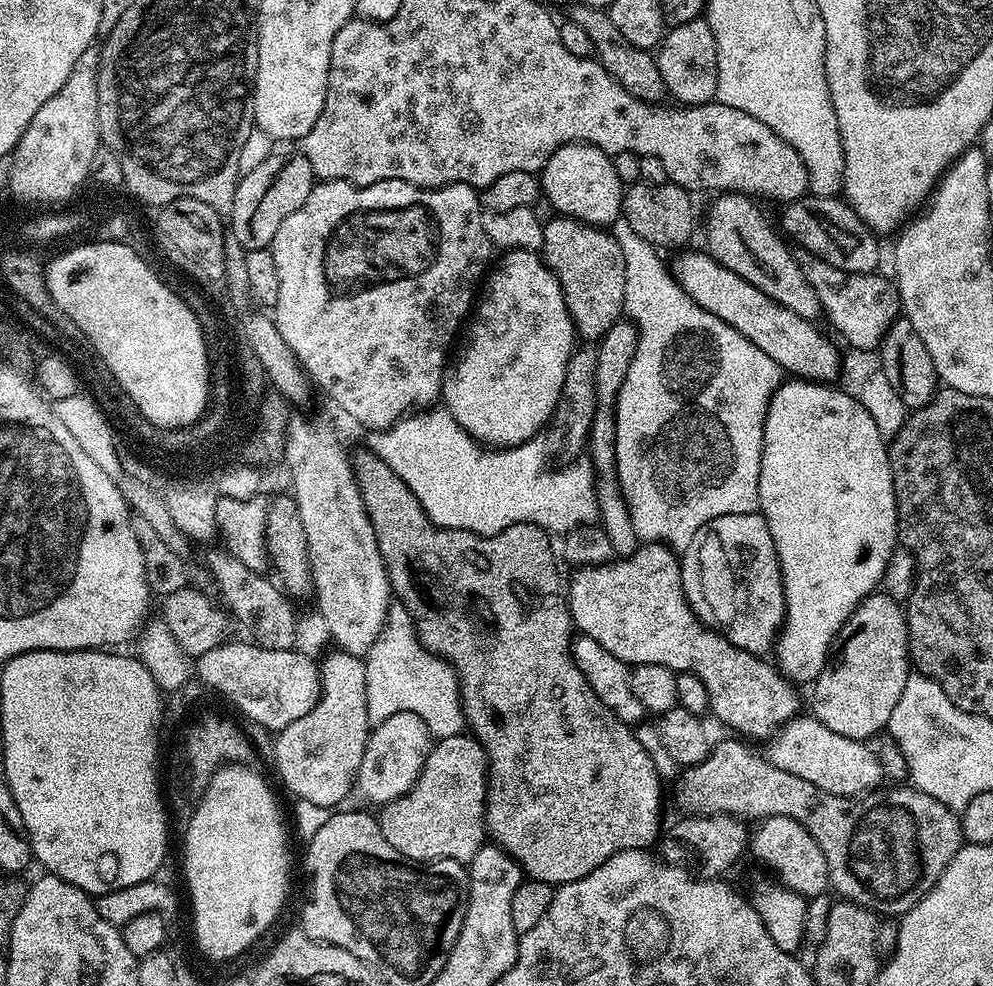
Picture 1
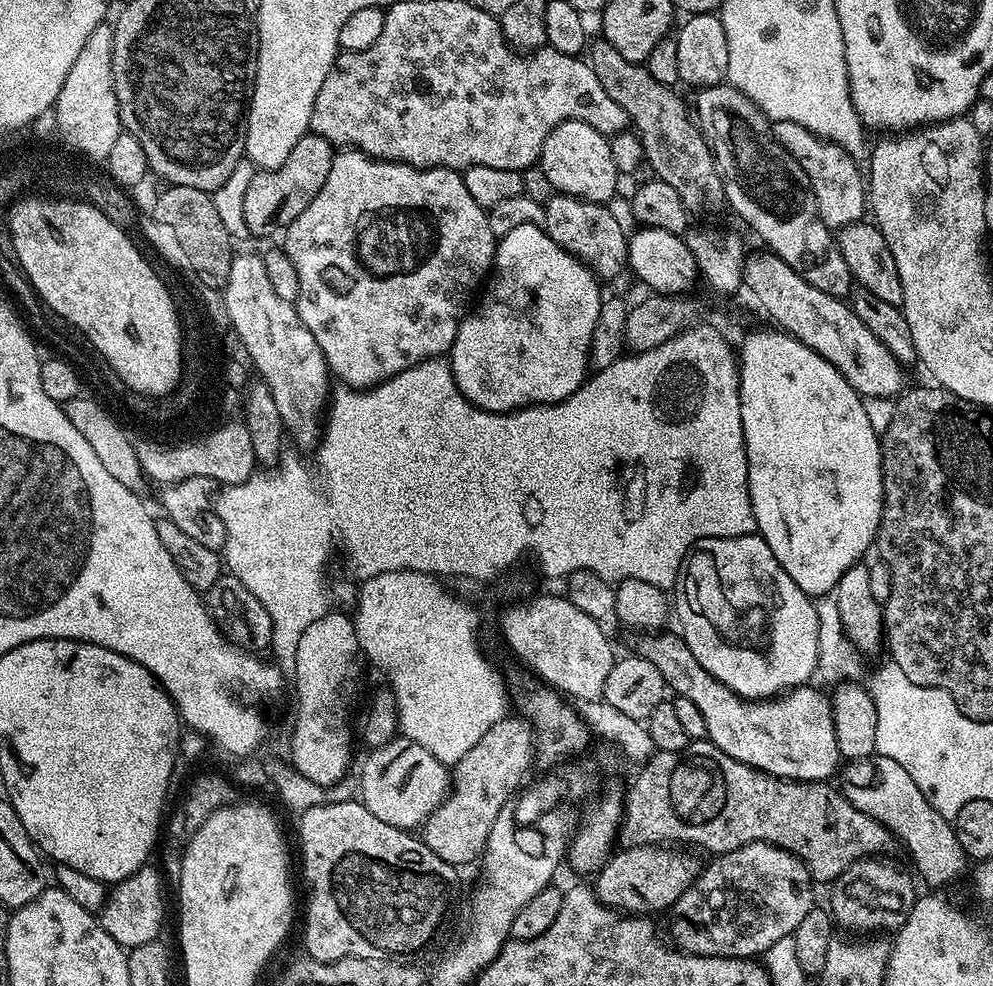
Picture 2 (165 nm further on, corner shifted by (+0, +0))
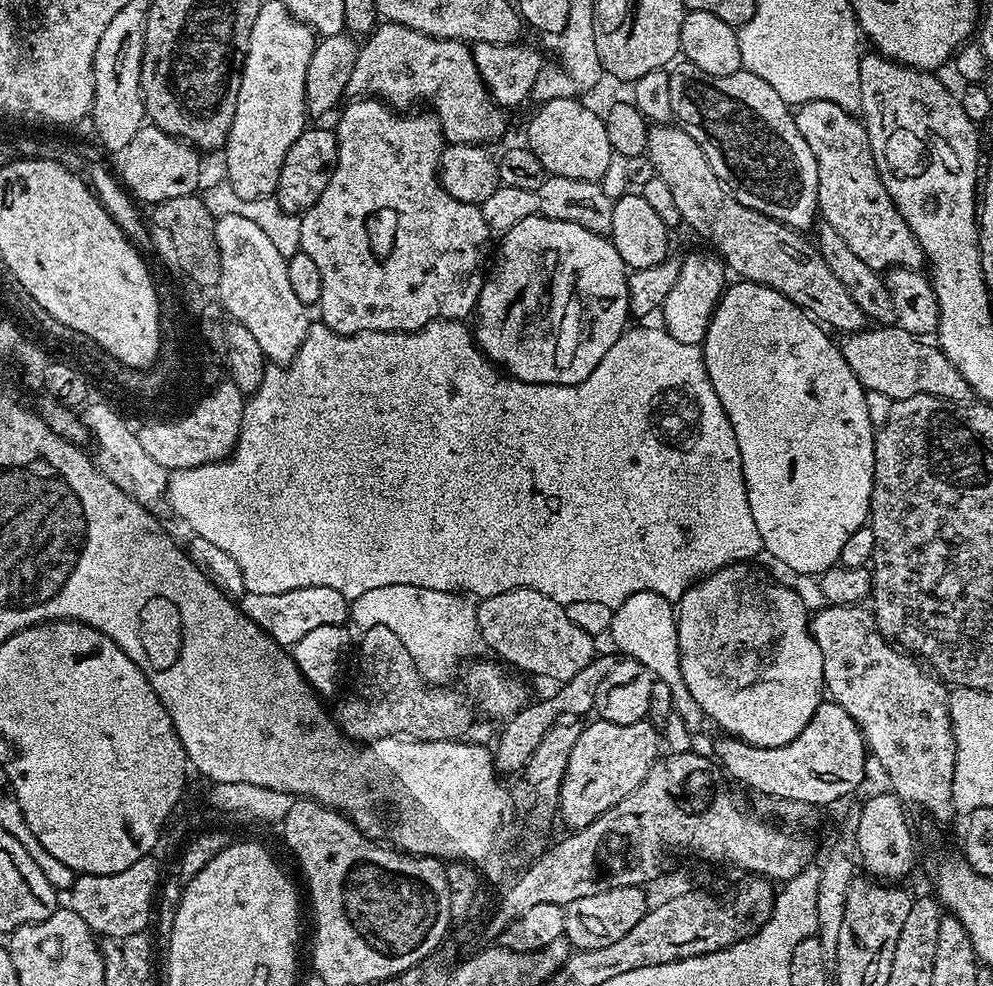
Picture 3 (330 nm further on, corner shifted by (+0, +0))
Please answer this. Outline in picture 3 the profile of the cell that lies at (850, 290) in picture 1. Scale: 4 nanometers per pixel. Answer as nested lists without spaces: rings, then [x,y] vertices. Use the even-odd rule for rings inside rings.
[[[689,63],[683,67],[673,67],[669,71],[670,103],[675,123],[690,134],[698,146],[702,146],[702,154],[706,154],[710,166],[714,166],[714,174],[718,174],[720,181],[732,191],[738,202],[742,202],[742,206],[758,210],[801,234],[807,233],[807,228],[811,229],[818,220],[818,162],[814,162],[806,138],[798,134],[793,109],[778,98],[770,82],[762,82],[762,78],[753,72],[741,70],[725,76],[711,76]]]

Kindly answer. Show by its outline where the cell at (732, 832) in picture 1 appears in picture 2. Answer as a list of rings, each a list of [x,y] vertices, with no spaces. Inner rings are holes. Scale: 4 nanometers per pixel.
[[[643,844],[637,848],[621,847],[595,873],[596,897],[603,900],[609,908],[624,914],[650,914],[652,910],[671,909],[676,899],[694,883],[702,871],[702,864],[688,852],[691,851],[659,844]]]

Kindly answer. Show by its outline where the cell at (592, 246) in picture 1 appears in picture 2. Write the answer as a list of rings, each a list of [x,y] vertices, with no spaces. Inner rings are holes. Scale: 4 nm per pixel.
[[[553,194],[550,202],[544,205],[544,233],[550,237],[562,250],[566,250],[576,260],[591,269],[601,281],[612,280],[620,271],[625,271],[628,263],[628,236],[620,225],[620,220],[611,212],[611,207],[595,204],[589,200],[579,200],[576,196]]]

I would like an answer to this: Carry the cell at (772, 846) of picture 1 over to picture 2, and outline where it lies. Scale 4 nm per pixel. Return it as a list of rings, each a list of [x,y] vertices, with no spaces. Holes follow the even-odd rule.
[[[765,840],[725,852],[705,867],[694,883],[676,899],[674,912],[700,932],[684,932],[678,941],[685,952],[701,956],[756,958],[774,942],[791,936],[814,906],[814,881],[799,856]]]

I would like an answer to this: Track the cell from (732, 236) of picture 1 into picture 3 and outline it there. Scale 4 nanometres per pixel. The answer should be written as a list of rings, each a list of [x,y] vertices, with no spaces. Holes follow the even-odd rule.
[[[868,326],[859,332],[841,335],[838,343],[842,358],[846,358],[850,370],[854,370],[858,382],[867,391],[878,391],[893,402],[914,398],[918,394],[940,396],[943,400],[957,402],[969,399],[970,389],[966,378],[958,374],[950,358],[946,358],[935,343],[912,336],[905,328]]]

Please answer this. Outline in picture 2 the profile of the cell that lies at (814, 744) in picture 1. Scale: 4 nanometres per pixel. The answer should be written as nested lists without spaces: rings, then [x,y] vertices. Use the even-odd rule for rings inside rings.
[[[873,754],[861,760],[849,760],[843,765],[844,785],[842,791],[855,808],[862,810],[870,818],[874,818],[882,826],[886,826],[897,841],[908,847],[912,860],[916,863],[915,875],[929,884],[929,889],[940,890],[943,884],[956,880],[964,872],[966,855],[956,837],[953,821],[930,806],[930,802],[914,786],[914,778],[894,762],[894,758],[886,758]]]

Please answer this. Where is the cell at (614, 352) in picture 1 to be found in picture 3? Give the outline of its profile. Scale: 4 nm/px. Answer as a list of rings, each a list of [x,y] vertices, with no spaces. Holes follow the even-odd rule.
[[[694,252],[681,259],[679,278],[660,307],[660,315],[664,318],[663,327],[672,338],[687,345],[703,343],[712,315],[726,291],[726,274],[724,262],[713,253]]]

